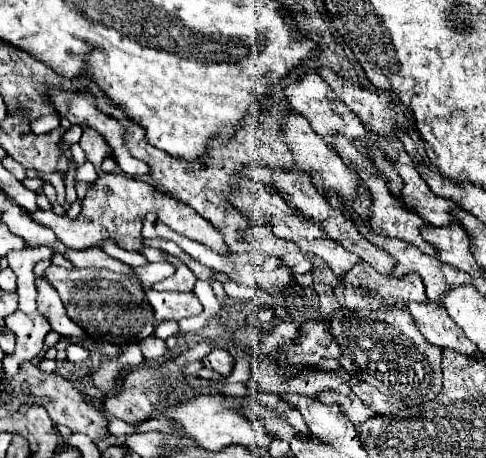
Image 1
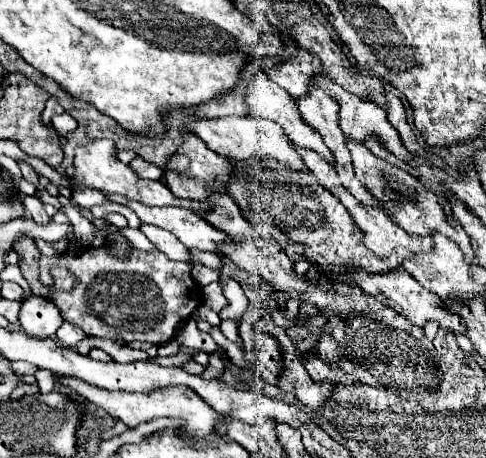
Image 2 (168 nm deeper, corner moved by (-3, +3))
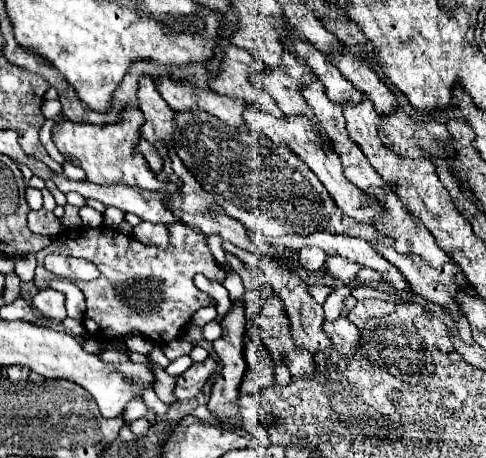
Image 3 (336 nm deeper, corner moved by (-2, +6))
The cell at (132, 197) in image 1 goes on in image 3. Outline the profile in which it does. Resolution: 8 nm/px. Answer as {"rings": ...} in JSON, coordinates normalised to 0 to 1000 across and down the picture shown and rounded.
{"rings":[[[280,231],[255,236],[251,262],[239,271],[173,271],[173,266],[148,266],[136,253],[123,253],[123,262],[111,271],[107,306],[128,336],[148,341],[152,358],[160,358],[177,376],[185,397],[263,402],[263,406],[284,406],[292,415],[333,415],[354,424],[366,415],[366,406],[317,389],[321,380],[300,362],[296,341],[276,332],[288,306],[292,271],[296,271],[296,249]]]}

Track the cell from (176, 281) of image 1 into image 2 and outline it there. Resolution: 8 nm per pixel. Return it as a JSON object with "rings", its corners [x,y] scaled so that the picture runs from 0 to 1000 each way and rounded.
{"rings":[[[259,496],[247,509],[274,535],[276,541],[294,550],[321,546],[321,539],[305,526],[288,502]]]}

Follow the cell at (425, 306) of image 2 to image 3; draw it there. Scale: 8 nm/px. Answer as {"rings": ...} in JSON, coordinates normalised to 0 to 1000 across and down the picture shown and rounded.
{"rings":[[[646,507],[630,520],[621,520],[621,533],[654,537],[675,559],[704,559],[724,572],[737,572],[745,581],[770,585],[790,603],[790,620],[802,624],[815,638],[844,638],[840,616],[827,607],[827,598],[807,581],[786,555],[778,555],[757,528],[724,520],[724,515],[700,515],[679,507]]]}

